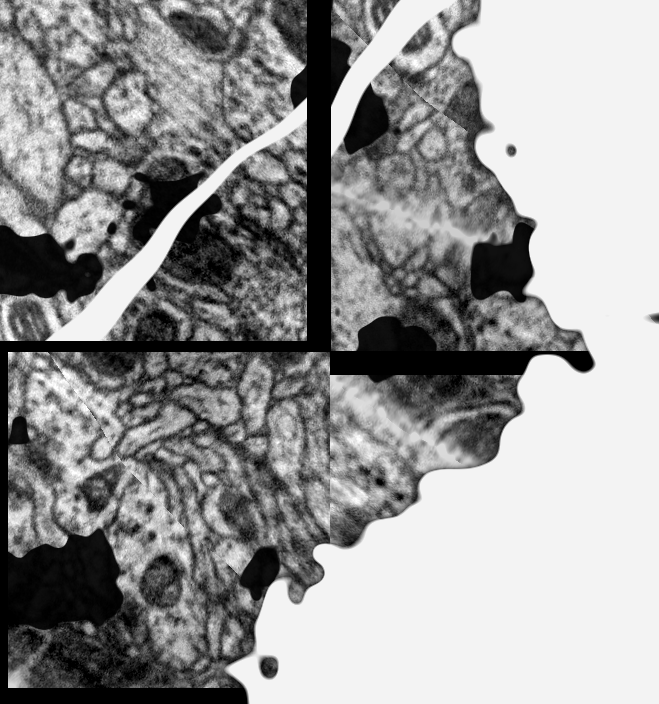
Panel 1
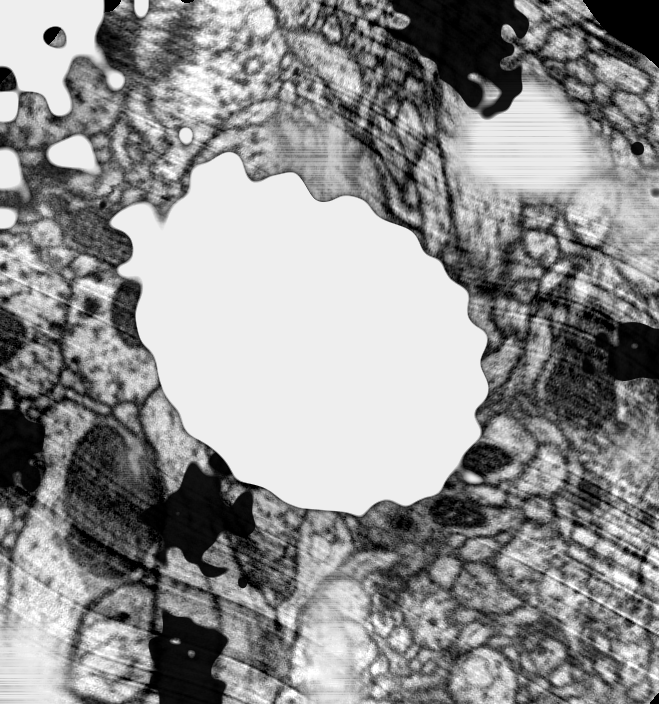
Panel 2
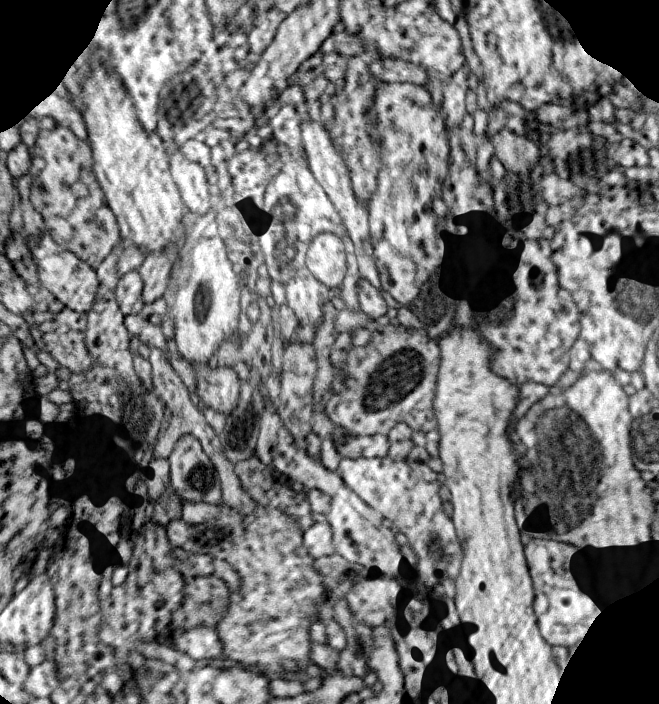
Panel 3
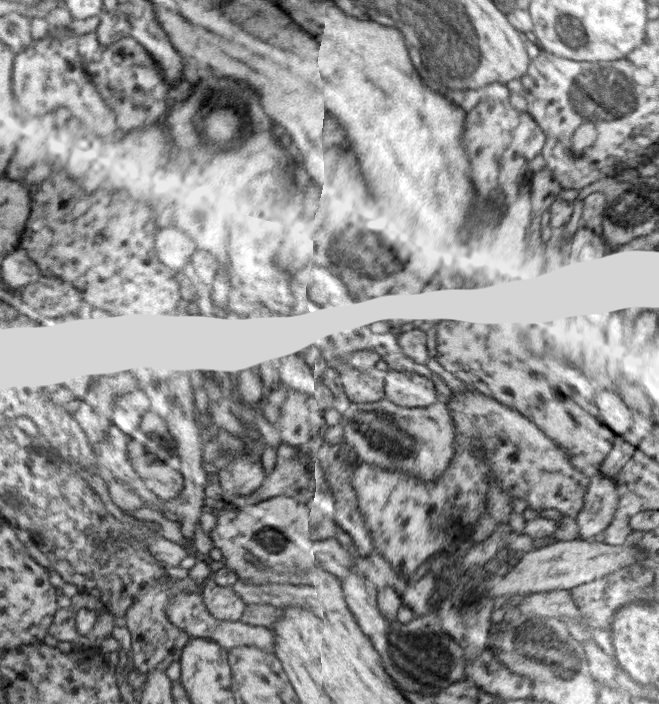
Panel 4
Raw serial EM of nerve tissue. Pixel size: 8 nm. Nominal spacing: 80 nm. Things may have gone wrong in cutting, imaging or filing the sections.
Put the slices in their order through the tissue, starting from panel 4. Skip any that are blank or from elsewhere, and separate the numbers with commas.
4, 3, 2, 1

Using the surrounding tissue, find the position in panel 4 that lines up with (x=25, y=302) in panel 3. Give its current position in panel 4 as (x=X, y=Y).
(x=161, y=699)

